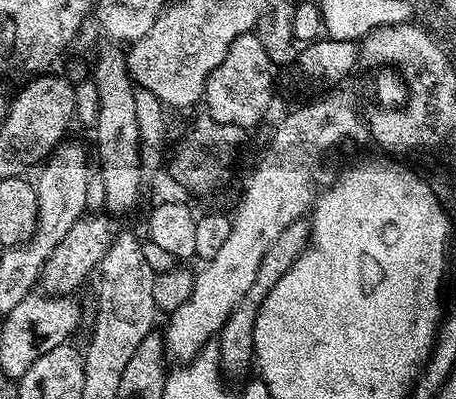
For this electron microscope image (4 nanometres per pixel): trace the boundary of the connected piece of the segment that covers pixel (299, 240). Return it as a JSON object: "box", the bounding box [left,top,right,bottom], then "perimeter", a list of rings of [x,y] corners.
{"box":[217,217,311,376],"perimeter":[[[304,217],[285,225],[285,229],[278,237],[273,237],[273,245],[265,249],[265,257],[261,257],[261,265],[257,265],[257,277],[253,277],[253,285],[249,285],[249,293],[231,311],[225,325],[219,330],[217,342],[219,345],[219,366],[228,376],[243,375],[253,367],[253,329],[259,306],[265,301],[265,297],[271,292],[271,284],[281,281],[285,273],[297,261],[297,257],[307,248],[311,242],[311,220]]]}

